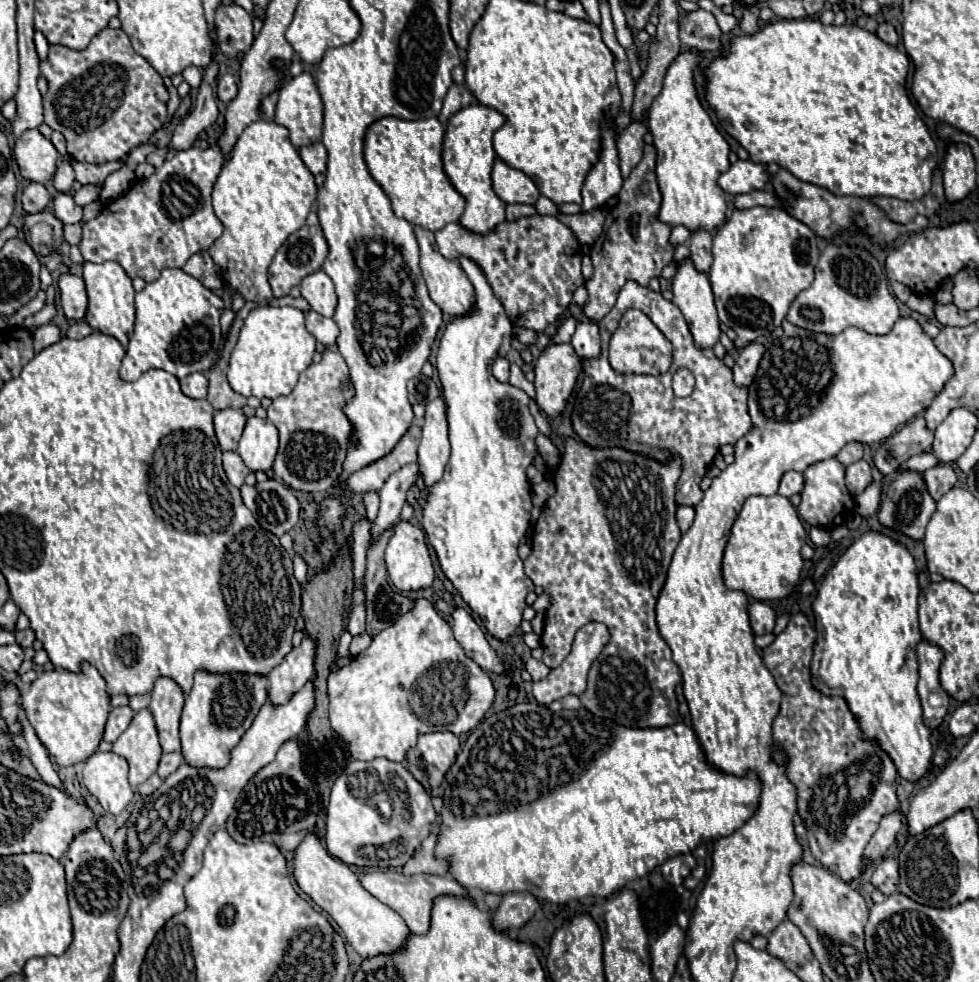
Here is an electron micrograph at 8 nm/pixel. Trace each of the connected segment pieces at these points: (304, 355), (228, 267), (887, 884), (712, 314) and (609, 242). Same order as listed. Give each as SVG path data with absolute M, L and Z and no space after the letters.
M259 305L249 313L241 329L239 341L231 353L229 383L243 397L277 399L289 395L299 381L299 375L311 365L315 353L315 337L305 329L303 311L295 307Z
M261 119L241 133L229 163L223 165L213 187L215 215L221 219L225 231L211 245L209 253L221 267L227 285L237 289L245 301L265 303L273 297L267 281L271 259L285 239L303 227L315 207L317 191L313 173L301 161L283 125Z
M883 857L873 865L873 877L871 883L875 889L883 891L885 895L891 895L899 887L899 865L893 857Z
M691 257L683 259L675 277L673 277L673 303L681 309L693 337L695 337L695 343L697 347L713 347L717 341L719 341L719 335L721 335L721 329L719 329L719 319L717 319L717 309L715 309L715 301L713 301L713 291L711 291L711 285L709 285L709 279L705 273L697 271Z
M645 145L643 159L631 171L629 179L623 183L619 191L619 203L611 211L611 221L605 227L601 255L591 253L595 275L591 281L585 283L589 291L589 303L583 307L583 313L595 323L601 321L615 307L617 293L627 279L633 279L639 285L647 285L649 279L661 277L661 269L673 261L675 245L669 241L671 225L659 221L661 191L655 177L655 159L657 159L655 147Z

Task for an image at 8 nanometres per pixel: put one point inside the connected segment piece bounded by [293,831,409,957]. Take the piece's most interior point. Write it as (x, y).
(372, 928)

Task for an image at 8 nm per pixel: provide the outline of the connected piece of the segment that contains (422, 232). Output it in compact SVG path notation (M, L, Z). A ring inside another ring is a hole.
M415 227L415 235L419 241L419 249L421 249L421 271L423 271L423 279L427 283L431 299L441 307L443 313L449 313L453 317L469 315L477 299L475 299L475 289L471 281L467 279L465 271L461 269L461 265L457 261L449 261L449 259L443 259L443 255L439 255L439 249L437 249L437 243L431 231Z

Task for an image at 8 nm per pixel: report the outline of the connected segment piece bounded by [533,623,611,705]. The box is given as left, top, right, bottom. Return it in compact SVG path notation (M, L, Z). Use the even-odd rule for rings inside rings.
M587 623L585 627L581 627L577 631L577 635L575 635L573 649L571 649L569 657L559 667L551 669L551 673L547 675L547 679L533 683L533 697L537 699L537 703L551 705L555 699L561 699L565 695L581 695L587 689L587 673L589 673L589 667L599 657L599 653L609 643L609 639L611 639L609 629L603 623Z

